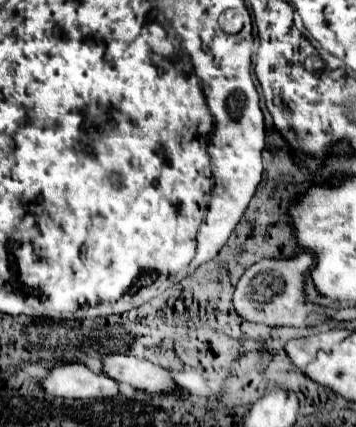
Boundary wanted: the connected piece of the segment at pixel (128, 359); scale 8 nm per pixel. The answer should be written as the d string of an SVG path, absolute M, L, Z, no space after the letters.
M105 354L101 356L101 364L103 364L103 374L111 376L117 382L131 384L135 391L145 390L153 394L177 388L175 380L169 376L165 368L155 366L147 360L137 360L135 356Z

